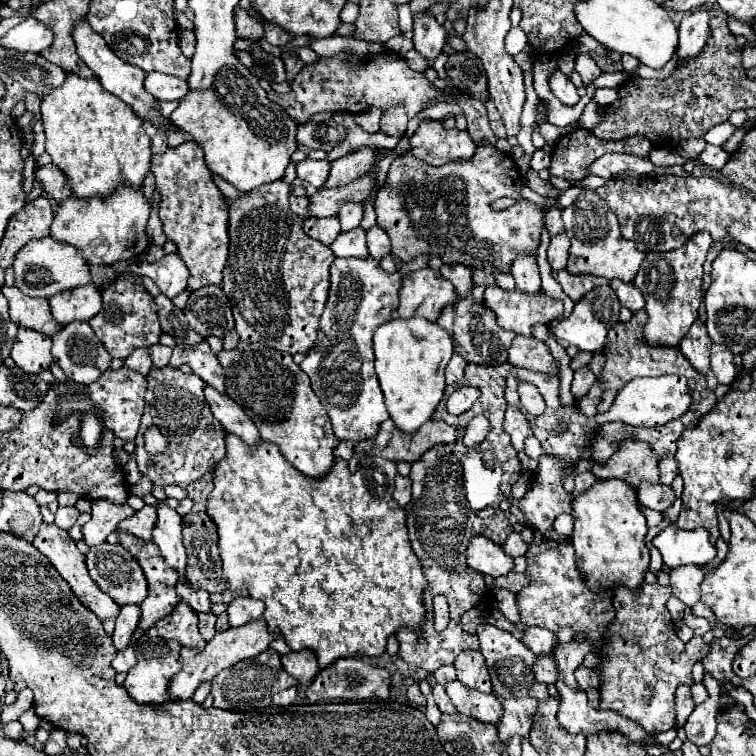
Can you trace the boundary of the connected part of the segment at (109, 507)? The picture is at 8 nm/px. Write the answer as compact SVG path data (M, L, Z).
M92 502L92 520L82 526L84 542L88 546L98 546L98 544L106 542L108 534L118 528L118 522L132 514L134 514L134 510L128 504Z

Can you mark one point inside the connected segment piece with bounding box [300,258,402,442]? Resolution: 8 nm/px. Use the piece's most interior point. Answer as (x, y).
(340, 365)

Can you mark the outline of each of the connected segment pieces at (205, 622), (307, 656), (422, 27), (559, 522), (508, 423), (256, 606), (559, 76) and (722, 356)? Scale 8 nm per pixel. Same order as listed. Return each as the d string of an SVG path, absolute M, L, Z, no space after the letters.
M208 612L208 614L200 614L198 618L200 618L200 624L198 624L198 628L200 628L200 634L204 636L204 640L206 640L206 642L208 642L208 640L212 640L212 636L216 634L216 630L214 630L216 616L214 616L212 612Z
M290 650L288 654L282 656L282 666L300 684L310 684L318 674L316 654L312 650L300 650L300 652Z
M420 12L414 16L414 48L420 56L424 56L430 64L438 58L446 44L448 32L442 24L434 20L432 14Z
M560 514L556 520L554 520L554 530L562 536L570 536L572 534L572 516L570 514Z
M508 406L506 418L504 418L504 432L512 438L512 446L518 452L524 452L524 440L532 436L532 426L518 408Z
M234 598L230 604L228 604L228 622L230 626L244 626L252 620L258 620L262 618L262 612L264 612L264 602L260 600L252 600L252 598Z
M554 72L550 78L550 88L552 92L558 96L560 102L564 102L566 106L576 106L580 96L576 86L570 82L570 78L566 78L562 72Z
M714 344L710 350L710 358L712 358L712 372L718 378L718 384L732 384L732 380L736 378L736 368L732 362L732 354L726 346L718 346Z

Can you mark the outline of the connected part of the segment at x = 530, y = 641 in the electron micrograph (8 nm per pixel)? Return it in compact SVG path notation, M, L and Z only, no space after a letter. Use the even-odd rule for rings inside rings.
M528 626L522 642L534 652L534 656L552 656L558 644L558 640L554 638L554 634L550 634L550 630L538 626Z

